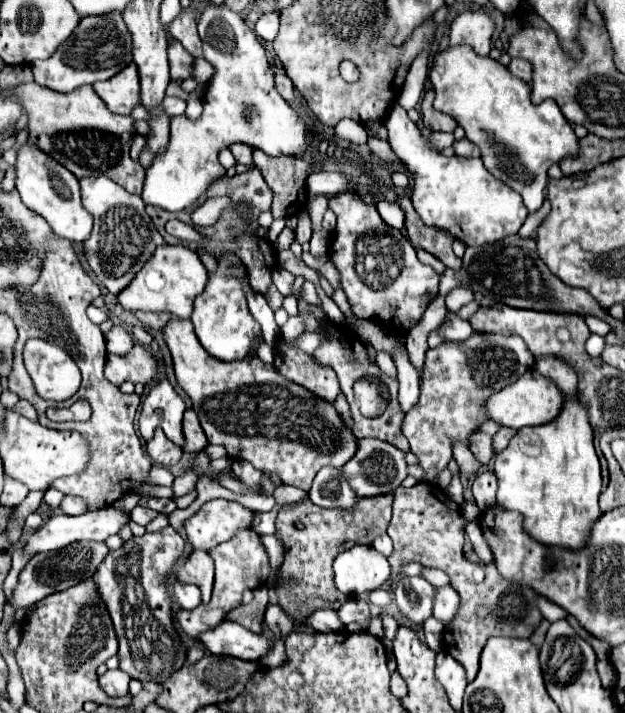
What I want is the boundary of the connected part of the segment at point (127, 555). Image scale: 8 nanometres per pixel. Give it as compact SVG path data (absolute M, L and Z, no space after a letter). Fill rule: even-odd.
M168 526L162 532L128 540L120 550L110 552L94 574L96 590L110 612L118 638L122 640L118 652L120 668L140 682L166 682L186 662L188 648L174 628L172 600L166 590L168 572L174 568L182 552L182 536ZM118 568L128 568L128 574L120 574ZM128 586L134 588L134 600L128 600ZM126 606L132 614L132 620L126 620L124 616Z

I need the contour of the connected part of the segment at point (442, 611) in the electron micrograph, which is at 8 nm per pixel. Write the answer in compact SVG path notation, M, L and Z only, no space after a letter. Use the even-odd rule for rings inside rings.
M452 586L438 588L438 596L434 600L434 618L442 624L450 624L450 620L458 614L460 596Z

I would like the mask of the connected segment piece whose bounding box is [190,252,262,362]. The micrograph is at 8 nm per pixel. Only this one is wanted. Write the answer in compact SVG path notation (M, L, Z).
M224 254L218 258L218 268L214 272L208 272L208 282L204 292L194 300L194 312L190 316L196 336L202 342L202 346L216 356L218 360L242 360L252 352L252 346L256 340L262 340L260 324L252 318L246 302L244 282L236 278L230 270L234 266L242 266L240 258L234 254Z

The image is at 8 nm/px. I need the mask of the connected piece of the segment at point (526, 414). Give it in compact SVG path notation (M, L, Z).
M528 370L514 384L508 384L500 392L492 394L484 406L486 406L486 416L490 420L498 422L500 426L518 430L522 426L538 426L554 420L562 408L562 402L564 402L564 396L554 382L544 378L538 370Z

